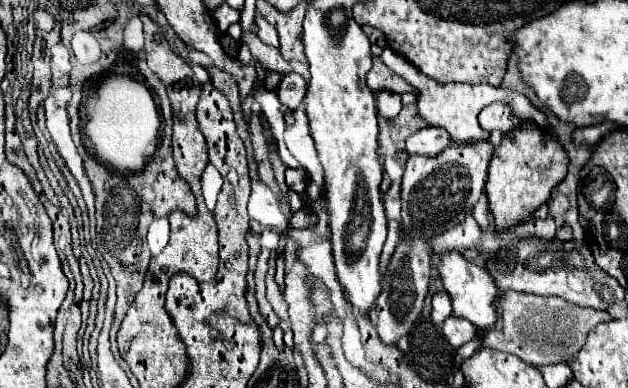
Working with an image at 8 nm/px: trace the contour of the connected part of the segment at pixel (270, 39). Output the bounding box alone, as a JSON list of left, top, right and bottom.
[255,16,279,48]

